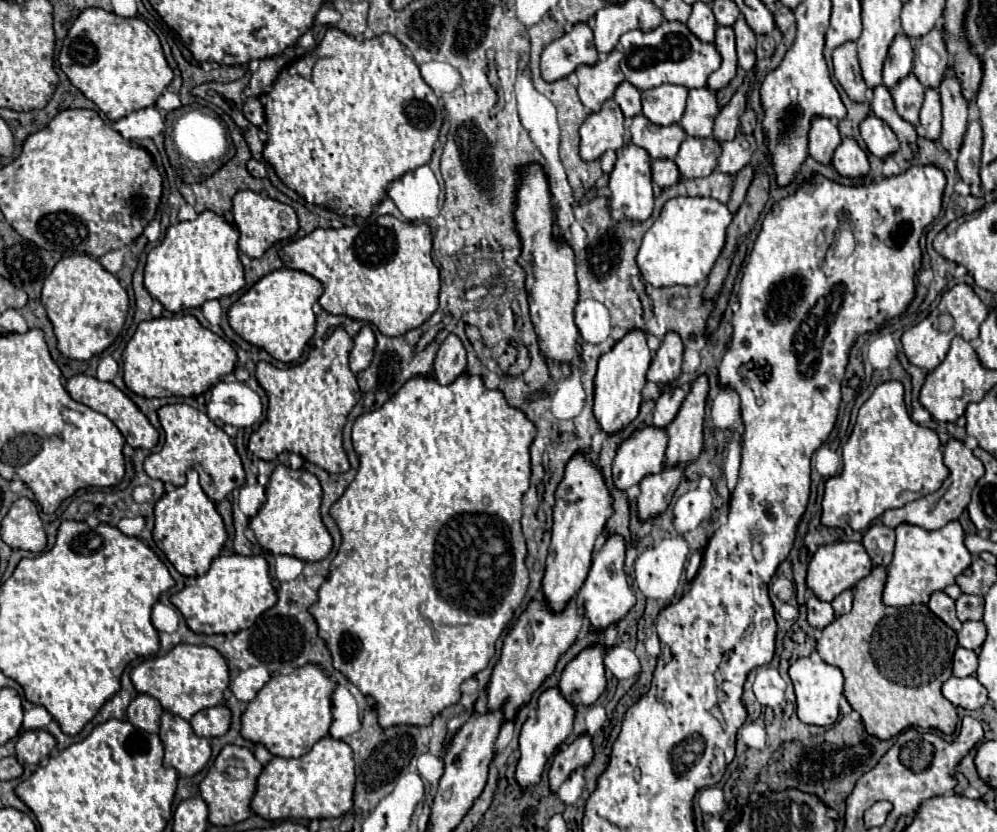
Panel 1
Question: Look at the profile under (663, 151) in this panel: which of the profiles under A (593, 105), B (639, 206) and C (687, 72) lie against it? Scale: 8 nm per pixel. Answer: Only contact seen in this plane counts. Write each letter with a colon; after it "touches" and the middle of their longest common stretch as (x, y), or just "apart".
A: apart
B: touches (642, 147)
C: apart

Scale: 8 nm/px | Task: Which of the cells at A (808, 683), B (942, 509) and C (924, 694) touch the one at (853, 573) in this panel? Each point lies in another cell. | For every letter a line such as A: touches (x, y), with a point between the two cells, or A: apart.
A: apart
B: apart
C: touches (862, 578)

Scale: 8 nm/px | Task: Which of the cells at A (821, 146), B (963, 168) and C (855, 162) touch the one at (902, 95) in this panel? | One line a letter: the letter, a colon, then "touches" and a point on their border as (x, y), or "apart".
A: apart
B: apart
C: apart

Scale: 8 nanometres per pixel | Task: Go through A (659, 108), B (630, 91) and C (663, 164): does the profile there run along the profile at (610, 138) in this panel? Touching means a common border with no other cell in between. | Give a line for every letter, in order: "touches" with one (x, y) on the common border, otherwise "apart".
A: apart
B: touches (620, 108)
C: apart

